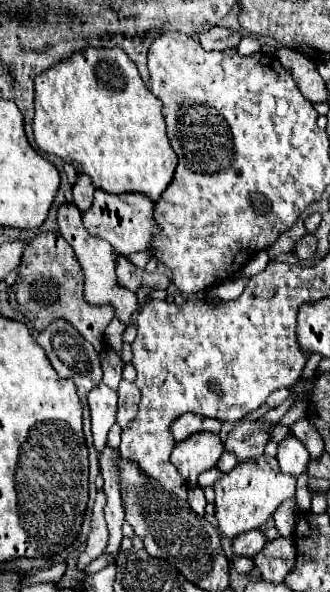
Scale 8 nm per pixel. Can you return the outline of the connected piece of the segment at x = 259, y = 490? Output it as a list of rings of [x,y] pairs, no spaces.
[[[262,455],[256,461],[238,463],[236,469],[222,475],[214,483],[214,491],[216,491],[214,503],[216,503],[218,529],[228,539],[234,539],[244,531],[264,525],[266,519],[272,517],[272,513],[280,507],[282,501],[292,499],[296,495],[296,477],[284,475],[276,465],[276,459]]]

